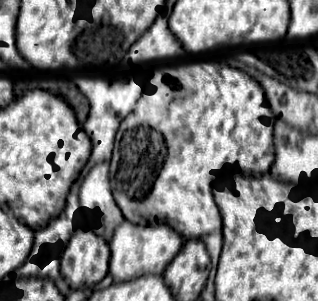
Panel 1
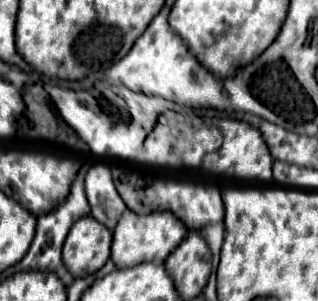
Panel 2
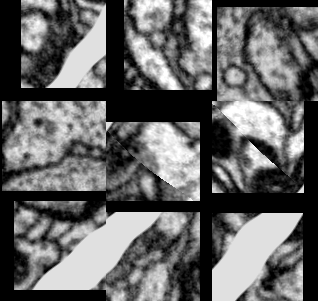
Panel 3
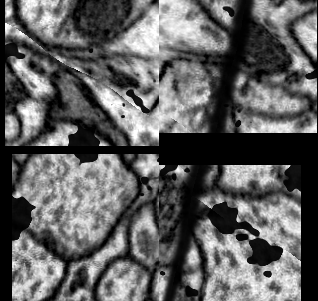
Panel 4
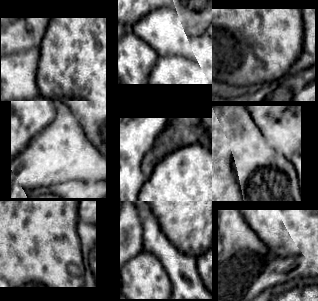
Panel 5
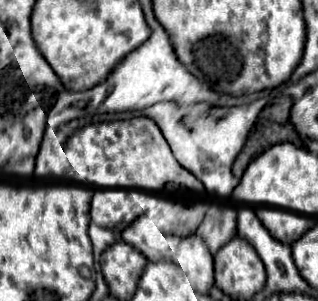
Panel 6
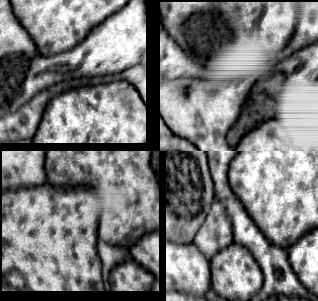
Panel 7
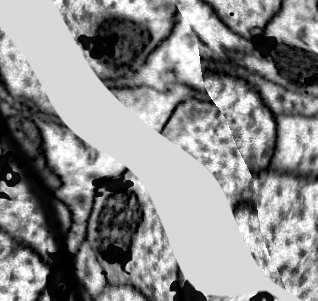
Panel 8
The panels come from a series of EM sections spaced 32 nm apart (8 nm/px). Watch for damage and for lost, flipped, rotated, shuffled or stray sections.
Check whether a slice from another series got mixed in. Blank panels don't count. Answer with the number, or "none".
3

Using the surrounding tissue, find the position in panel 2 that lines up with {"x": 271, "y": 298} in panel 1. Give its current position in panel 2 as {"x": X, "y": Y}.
{"x": 273, "y": 295}

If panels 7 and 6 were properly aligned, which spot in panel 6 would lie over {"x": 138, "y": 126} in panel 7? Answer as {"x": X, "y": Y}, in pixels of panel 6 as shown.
{"x": 158, "y": 165}

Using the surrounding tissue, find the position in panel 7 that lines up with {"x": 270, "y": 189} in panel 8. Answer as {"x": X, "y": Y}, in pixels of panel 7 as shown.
{"x": 42, "y": 202}

